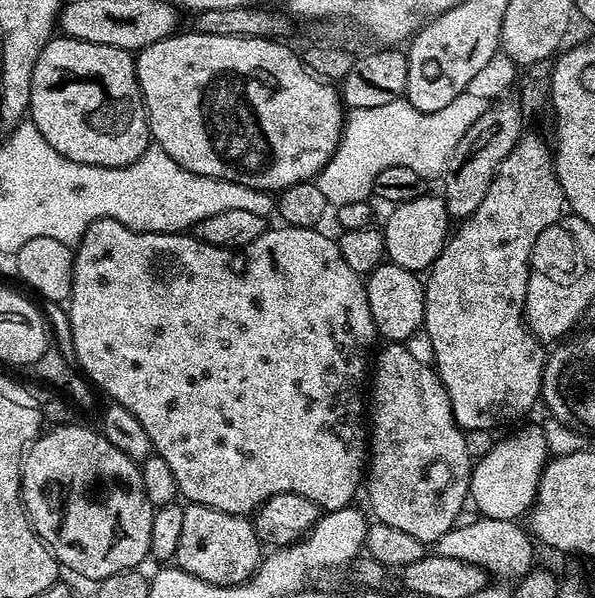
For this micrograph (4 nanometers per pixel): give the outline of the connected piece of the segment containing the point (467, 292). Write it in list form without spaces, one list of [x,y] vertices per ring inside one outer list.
[[[530,133],[523,134],[496,169],[495,179],[489,185],[480,207],[461,220],[459,227],[462,228],[459,231],[457,228],[447,238],[440,257],[436,257],[425,276],[424,336],[430,342],[430,351],[434,354],[432,366],[447,390],[455,421],[464,432],[493,432],[494,427],[501,423],[510,423],[528,414],[534,402],[539,402],[542,371],[546,367],[548,355],[526,323],[530,258],[536,237],[540,237],[548,225],[562,218],[566,206],[551,148],[537,143]]]

